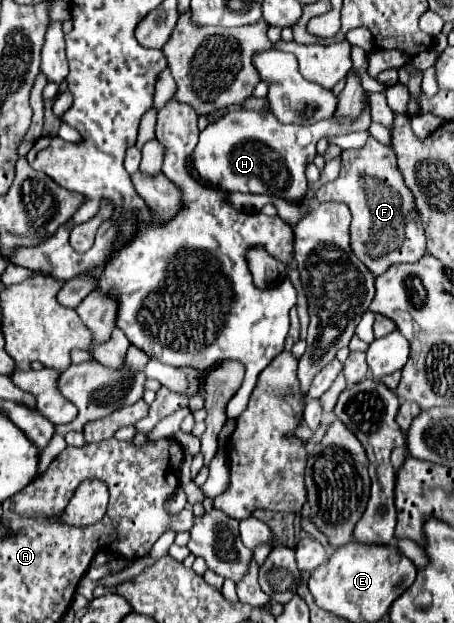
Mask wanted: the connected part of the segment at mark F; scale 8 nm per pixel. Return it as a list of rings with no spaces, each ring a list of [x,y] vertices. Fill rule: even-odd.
[[[374,138],[368,140],[368,144],[360,150],[344,150],[342,152],[342,170],[340,176],[334,182],[326,182],[316,192],[318,202],[342,202],[352,212],[352,224],[350,224],[350,246],[352,252],[370,268],[374,276],[380,276],[394,264],[402,262],[418,262],[426,254],[426,238],[422,232],[422,224],[418,220],[418,210],[414,208],[414,198],[410,196],[410,190],[406,188],[402,174],[398,172],[394,150],[376,142]]]

